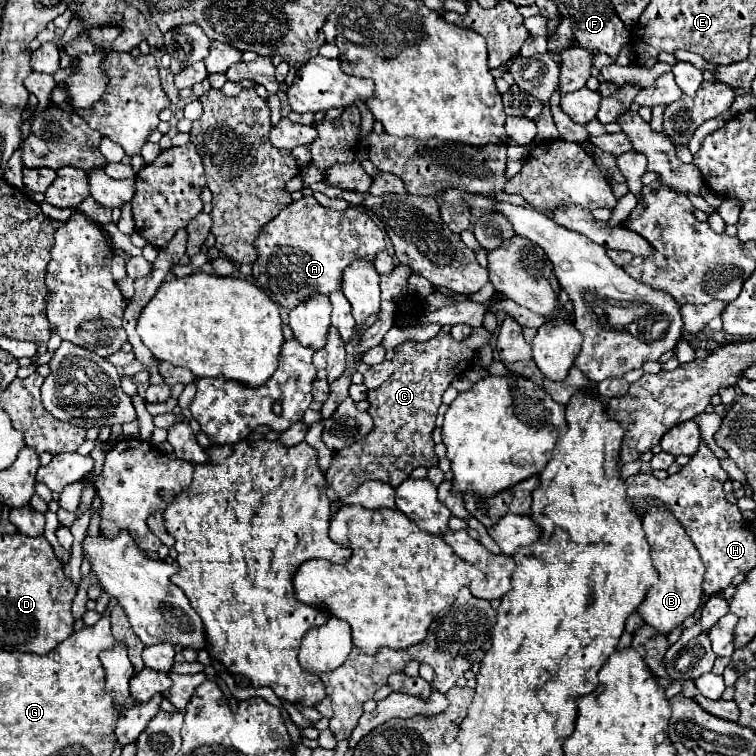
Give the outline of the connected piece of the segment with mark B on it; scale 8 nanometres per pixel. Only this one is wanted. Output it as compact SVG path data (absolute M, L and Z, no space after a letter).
M649 503L649 515L643 519L643 529L647 533L647 541L651 543L651 561L659 573L659 581L647 591L645 601L641 603L637 613L649 627L663 635L669 635L675 627L683 625L683 621L697 611L703 595L701 583L705 567L695 545L671 513L655 509Z

